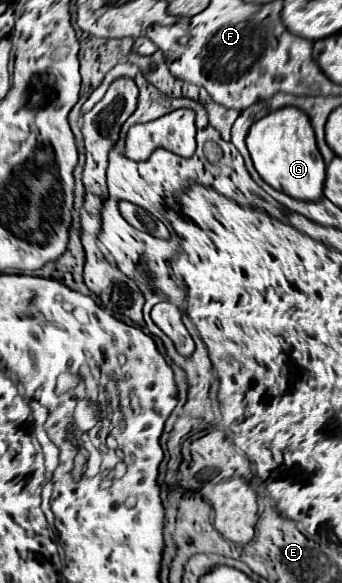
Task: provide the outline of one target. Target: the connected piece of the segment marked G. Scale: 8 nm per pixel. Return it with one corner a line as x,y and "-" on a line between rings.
281,108
257,120
247,134
247,148
259,176
297,200
319,200
323,196
325,162
317,150
309,118
297,108

